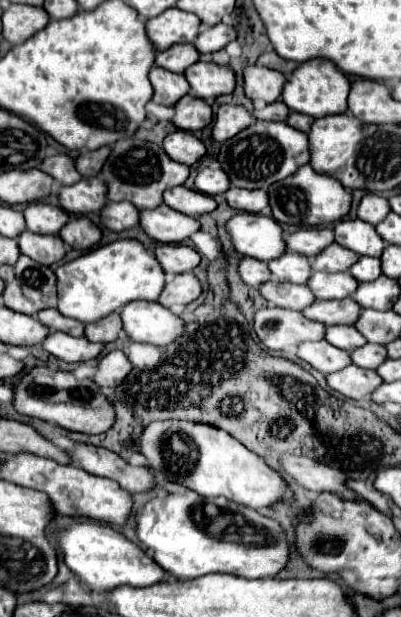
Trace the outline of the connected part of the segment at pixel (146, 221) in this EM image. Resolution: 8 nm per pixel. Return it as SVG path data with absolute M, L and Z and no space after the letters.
M161 205L153 211L141 211L141 227L159 243L183 243L201 229L201 223L167 205Z

